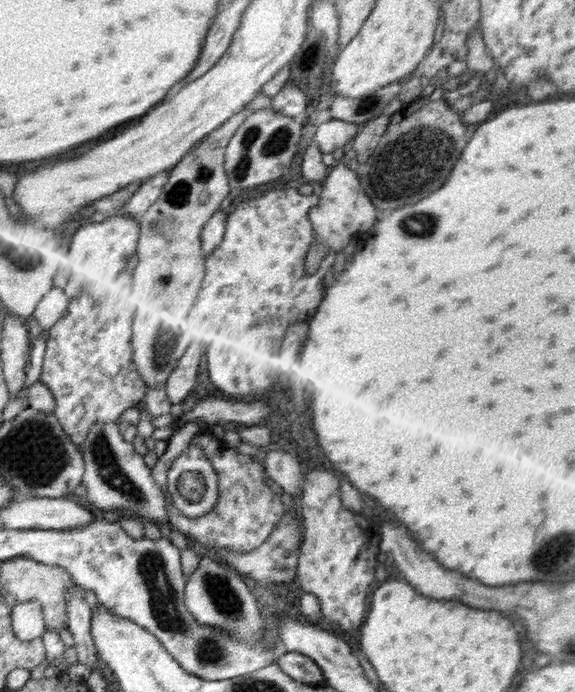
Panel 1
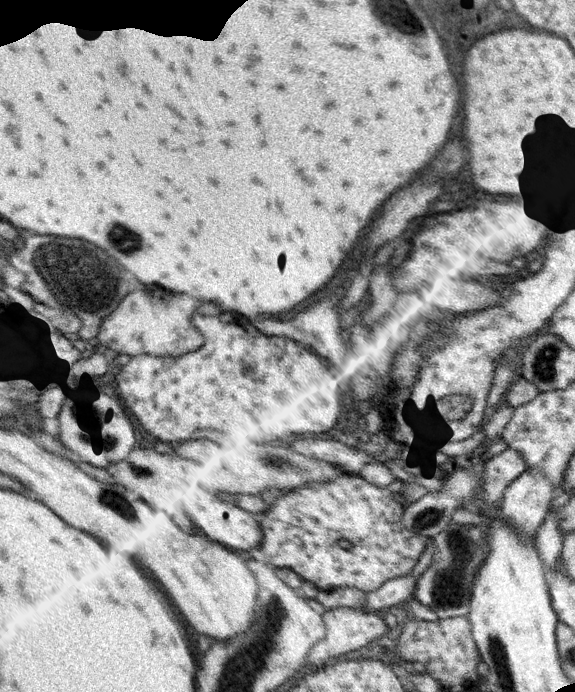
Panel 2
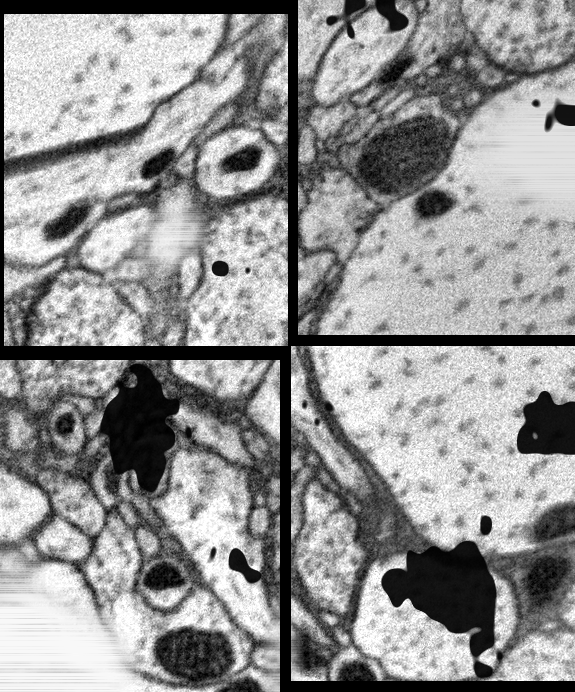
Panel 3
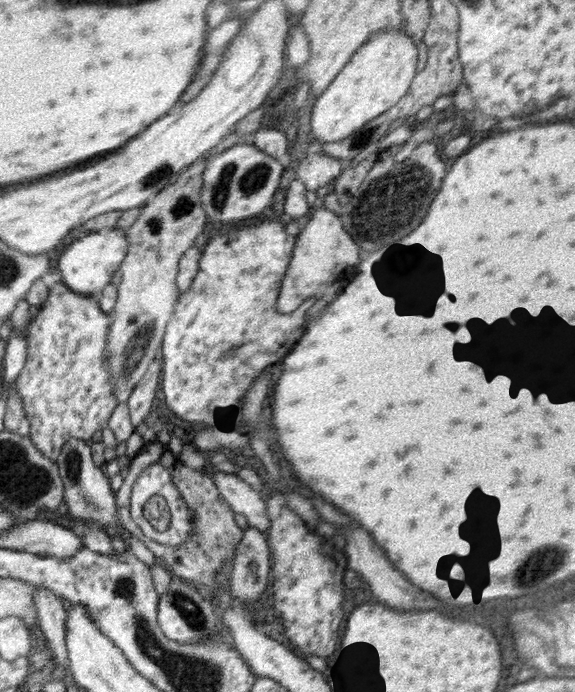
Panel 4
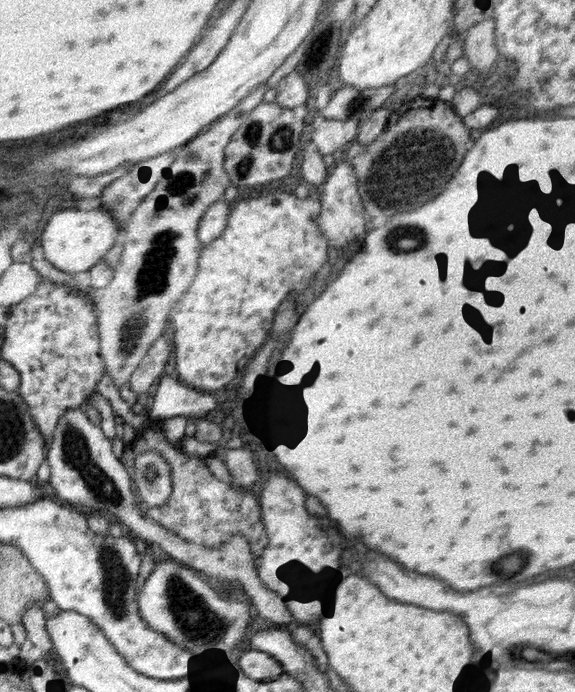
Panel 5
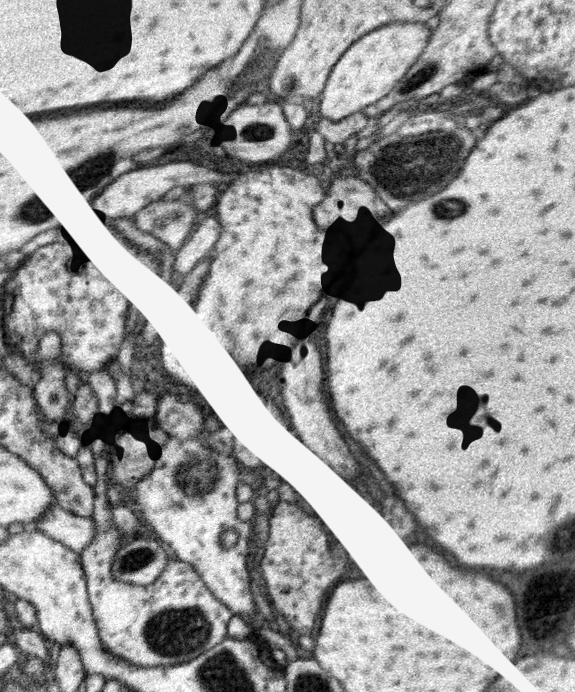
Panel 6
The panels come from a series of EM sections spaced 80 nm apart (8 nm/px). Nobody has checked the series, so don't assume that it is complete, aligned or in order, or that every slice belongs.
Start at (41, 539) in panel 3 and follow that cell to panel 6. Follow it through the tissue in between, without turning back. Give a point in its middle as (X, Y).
(76, 532)

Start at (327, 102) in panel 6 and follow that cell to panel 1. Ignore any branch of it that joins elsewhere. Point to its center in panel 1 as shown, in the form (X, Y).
(394, 42)

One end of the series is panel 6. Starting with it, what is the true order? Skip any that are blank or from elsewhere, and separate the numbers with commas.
6, 3, 2, 4, 1, 5

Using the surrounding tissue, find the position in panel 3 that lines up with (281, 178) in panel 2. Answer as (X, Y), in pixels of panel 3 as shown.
(425, 386)

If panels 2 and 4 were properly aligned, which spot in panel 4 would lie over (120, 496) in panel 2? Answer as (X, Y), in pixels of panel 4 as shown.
(160, 184)

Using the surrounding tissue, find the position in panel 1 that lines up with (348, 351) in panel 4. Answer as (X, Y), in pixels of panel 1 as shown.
(370, 320)

